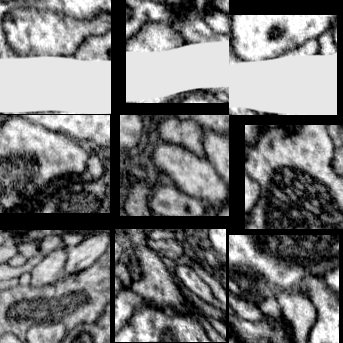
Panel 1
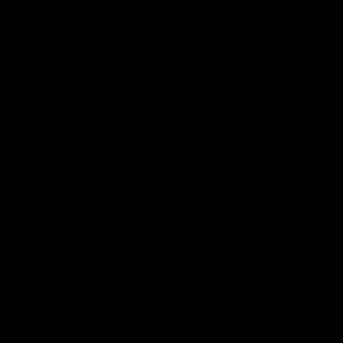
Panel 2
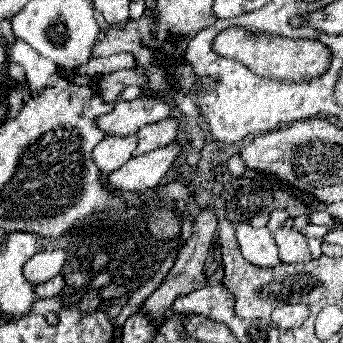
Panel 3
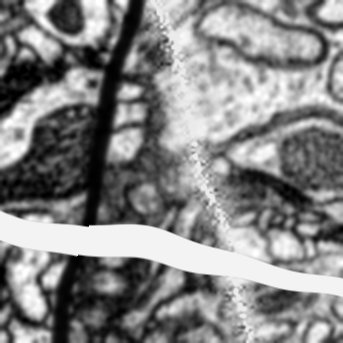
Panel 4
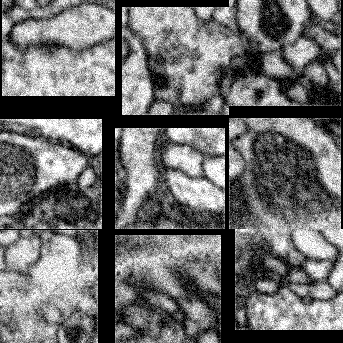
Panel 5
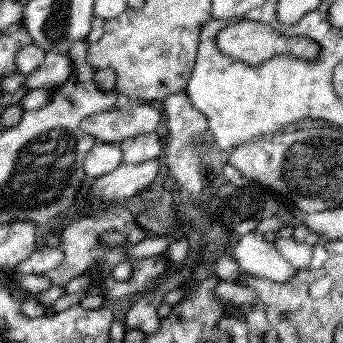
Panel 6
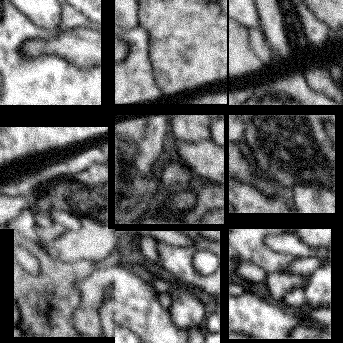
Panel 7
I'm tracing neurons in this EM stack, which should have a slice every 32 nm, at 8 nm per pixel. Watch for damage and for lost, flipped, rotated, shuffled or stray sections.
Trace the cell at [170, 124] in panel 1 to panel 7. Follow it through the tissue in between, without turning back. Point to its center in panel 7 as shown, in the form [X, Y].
[193, 127]

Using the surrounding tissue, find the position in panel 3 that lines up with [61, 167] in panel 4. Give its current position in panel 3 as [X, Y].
[40, 189]

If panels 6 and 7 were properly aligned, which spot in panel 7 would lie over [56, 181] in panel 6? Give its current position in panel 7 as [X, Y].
[268, 143]

